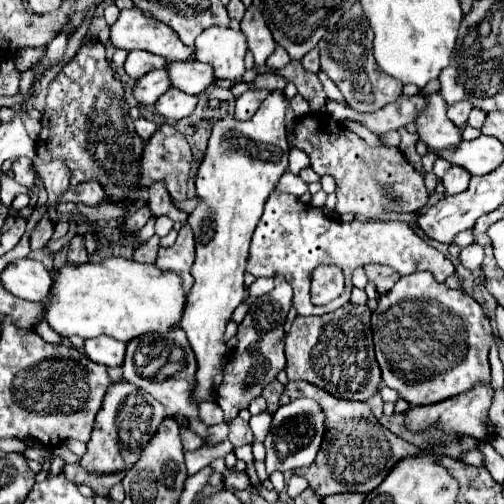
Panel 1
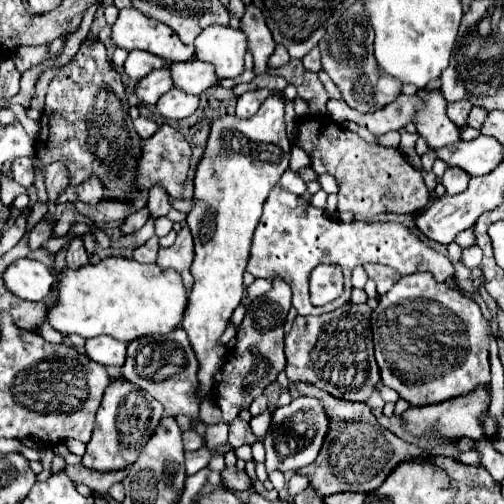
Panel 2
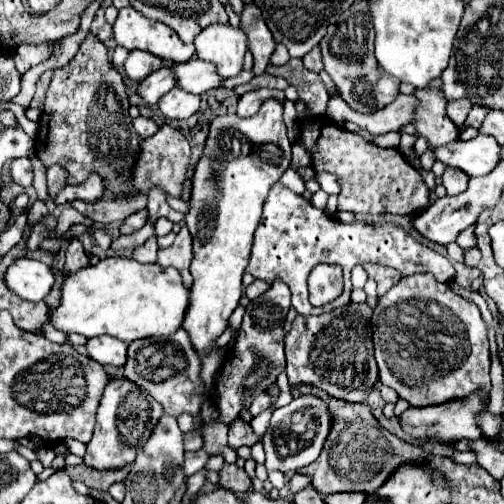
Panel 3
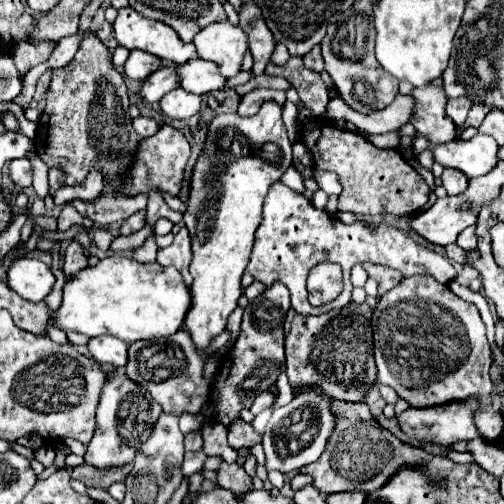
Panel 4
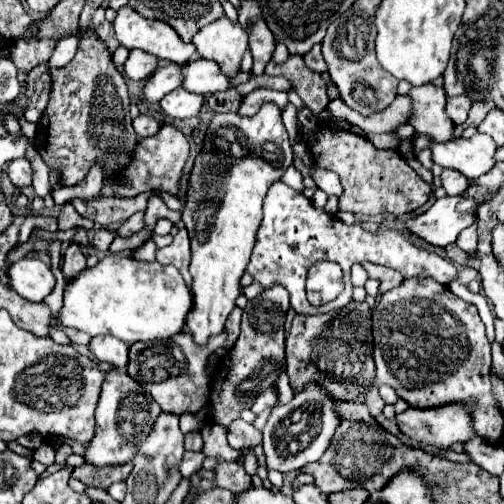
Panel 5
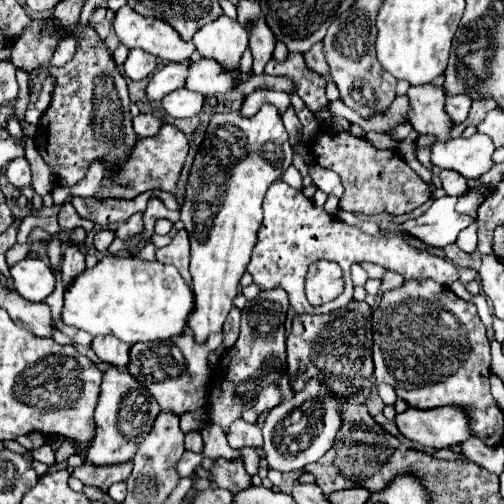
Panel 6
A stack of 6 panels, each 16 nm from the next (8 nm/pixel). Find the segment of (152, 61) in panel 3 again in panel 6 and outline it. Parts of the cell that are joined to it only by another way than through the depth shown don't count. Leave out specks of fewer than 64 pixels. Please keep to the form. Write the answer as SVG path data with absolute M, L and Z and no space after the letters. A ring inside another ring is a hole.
M136 48L136 50L130 50L128 54L128 60L124 62L124 70L126 70L126 76L132 78L132 80L144 80L148 78L154 70L156 70L156 56Z

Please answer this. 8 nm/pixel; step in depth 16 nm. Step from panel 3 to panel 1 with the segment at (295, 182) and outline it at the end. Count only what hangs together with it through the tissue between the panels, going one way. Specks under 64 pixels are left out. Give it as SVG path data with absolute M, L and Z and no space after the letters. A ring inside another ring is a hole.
M290 170L280 178L278 188L280 188L280 190L286 190L286 192L292 192L294 196L302 196L304 192L308 192L306 182L304 182L298 174L292 174Z

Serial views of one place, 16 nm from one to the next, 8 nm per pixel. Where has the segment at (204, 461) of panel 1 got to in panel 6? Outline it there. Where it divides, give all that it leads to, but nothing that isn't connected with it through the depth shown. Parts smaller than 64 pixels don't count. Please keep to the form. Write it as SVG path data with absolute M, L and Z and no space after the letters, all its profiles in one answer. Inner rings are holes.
M186 452L180 460L180 464L178 464L178 472L180 472L180 478L184 478L184 476L192 476L194 474L194 470L196 470L196 466L200 466L200 462L202 462L202 454L194 454L194 452Z

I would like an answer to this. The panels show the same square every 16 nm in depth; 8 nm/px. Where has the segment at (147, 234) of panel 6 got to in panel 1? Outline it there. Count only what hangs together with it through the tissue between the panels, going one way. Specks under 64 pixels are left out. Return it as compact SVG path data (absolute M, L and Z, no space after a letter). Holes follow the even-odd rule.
M152 184L148 192L150 192L148 208L150 208L150 212L152 212L154 218L158 218L158 216L168 216L168 218L172 218L174 222L184 222L184 220L187 219L187 213L178 212L178 210L172 206L170 196L168 196L168 190L164 188L164 184Z

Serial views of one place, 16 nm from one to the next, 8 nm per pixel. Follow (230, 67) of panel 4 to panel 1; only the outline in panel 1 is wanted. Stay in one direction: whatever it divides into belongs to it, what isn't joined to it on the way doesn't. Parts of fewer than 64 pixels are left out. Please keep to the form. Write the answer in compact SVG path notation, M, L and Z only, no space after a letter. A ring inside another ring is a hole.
M212 26L206 28L198 38L196 58L200 62L212 64L218 78L236 80L244 74L244 54L246 54L246 36L240 30Z

